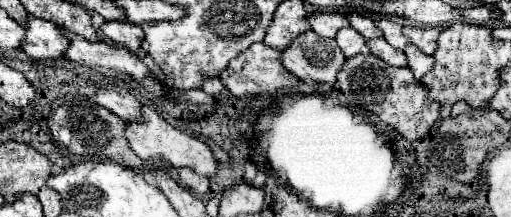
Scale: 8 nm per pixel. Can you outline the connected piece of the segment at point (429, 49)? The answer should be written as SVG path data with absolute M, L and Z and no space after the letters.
M403 26L403 34L417 44L425 54L433 54L437 50L437 38L441 34L441 28L419 28L419 26Z

